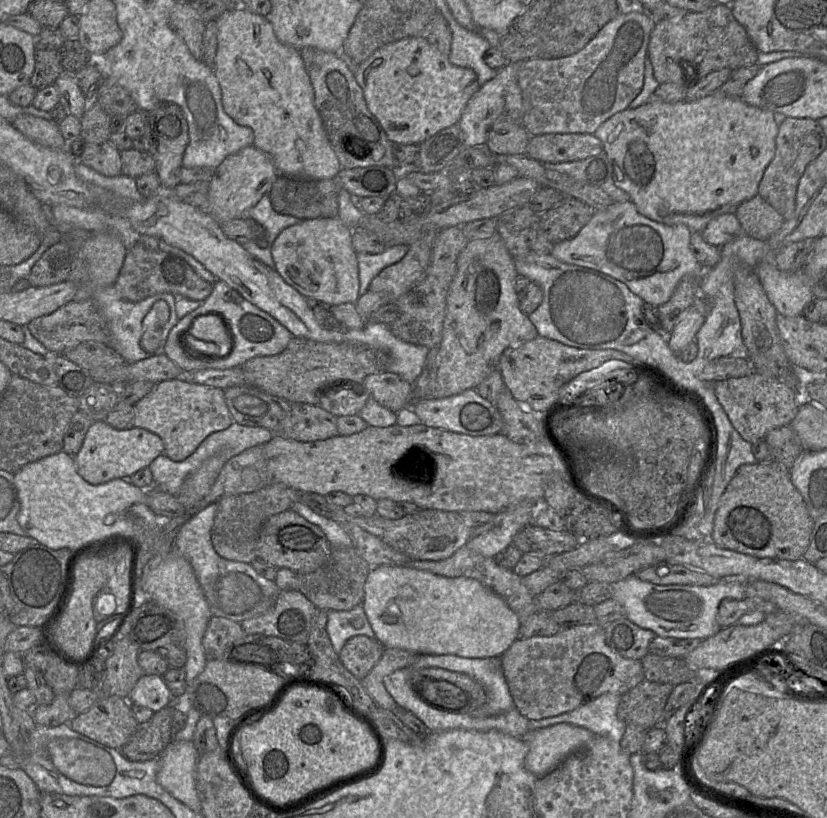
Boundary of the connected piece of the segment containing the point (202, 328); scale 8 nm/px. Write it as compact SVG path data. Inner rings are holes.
M206 314L195 318L186 331L203 343L214 346L216 356L228 355L232 347L231 334L223 318L218 314Z

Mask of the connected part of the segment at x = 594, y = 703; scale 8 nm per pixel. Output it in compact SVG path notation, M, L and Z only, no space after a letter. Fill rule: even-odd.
M605 693L571 712L540 720L529 720L528 732L538 727L549 727L567 723L590 730L595 736L605 736L620 742L625 733L626 723L617 715L620 694Z

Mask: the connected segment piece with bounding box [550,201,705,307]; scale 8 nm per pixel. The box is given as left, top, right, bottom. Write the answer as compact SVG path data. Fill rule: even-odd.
M632 201L617 202L607 208L595 211L593 217L573 238L554 244L550 255L561 262L602 272L628 286L637 296L659 307L672 296L685 276L701 279L705 268L698 262L691 249L692 231L684 224L665 225L639 213Z

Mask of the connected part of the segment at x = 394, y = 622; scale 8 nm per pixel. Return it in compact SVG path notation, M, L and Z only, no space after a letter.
M408 567L370 568L364 584L363 610L376 639L384 648L397 648L422 655L501 657L517 640L521 626L518 616L505 600L479 581L467 577L444 577Z

